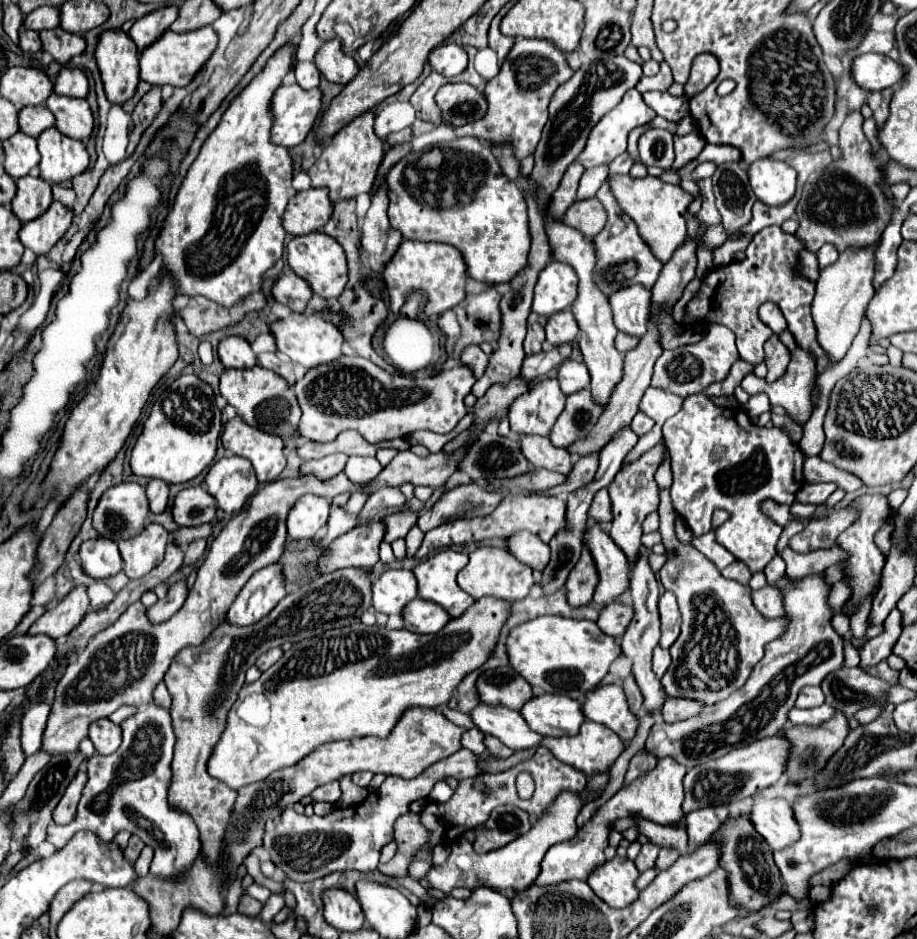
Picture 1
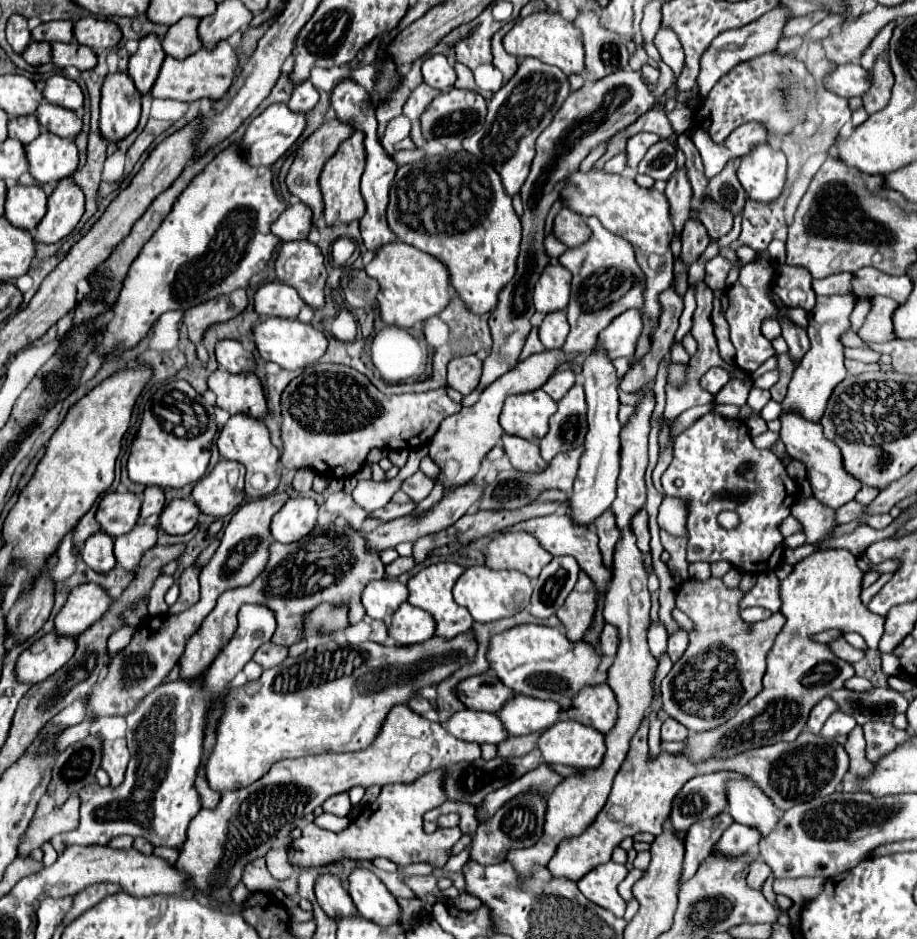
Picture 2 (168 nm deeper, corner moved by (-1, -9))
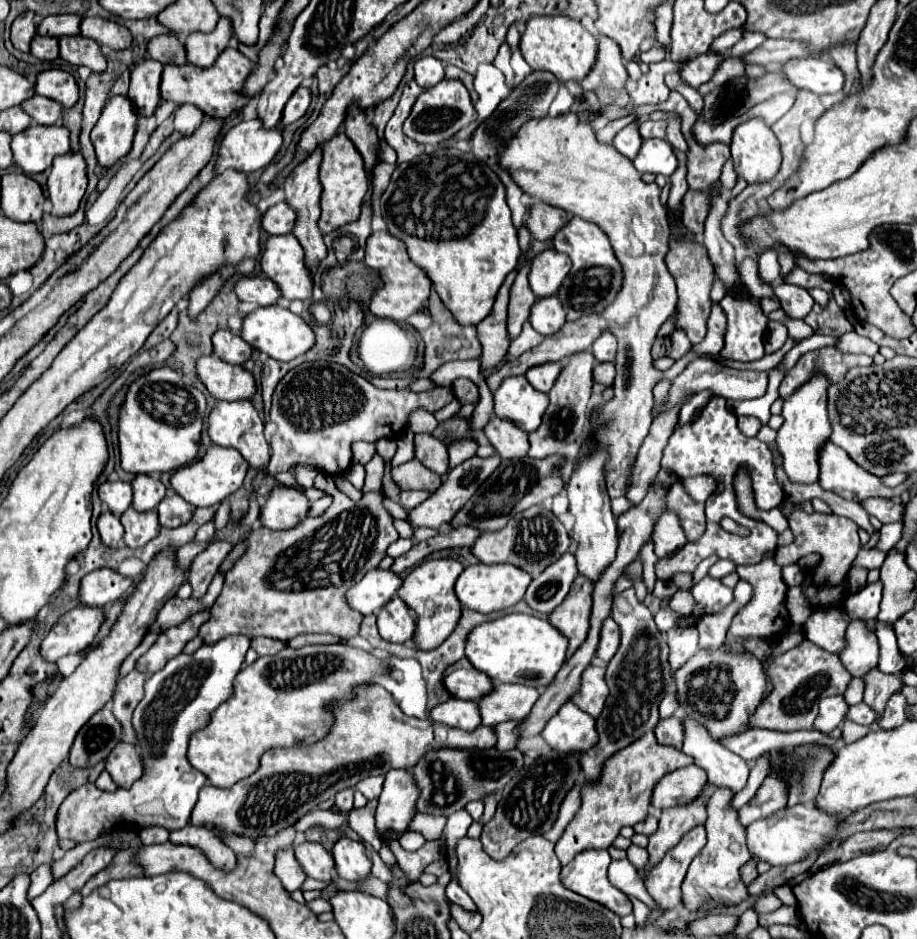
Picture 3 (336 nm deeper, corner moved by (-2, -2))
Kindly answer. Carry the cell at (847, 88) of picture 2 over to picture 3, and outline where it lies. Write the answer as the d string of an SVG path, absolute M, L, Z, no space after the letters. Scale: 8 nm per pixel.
M795 58L783 66L787 78L797 86L817 94L833 94L845 86L845 74L829 60Z

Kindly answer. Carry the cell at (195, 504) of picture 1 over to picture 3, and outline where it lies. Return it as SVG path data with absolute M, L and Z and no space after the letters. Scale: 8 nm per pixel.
M173 494L173 496L167 496L161 500L161 504L157 506L157 514L159 514L161 526L177 528L177 526L183 526L191 520L193 510L183 498Z

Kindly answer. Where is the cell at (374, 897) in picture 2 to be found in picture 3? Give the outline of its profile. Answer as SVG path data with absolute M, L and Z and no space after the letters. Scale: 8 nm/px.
M341 838L333 846L333 858L339 878L351 882L351 880L367 880L371 878L371 860L365 854L363 842L355 842L351 838Z

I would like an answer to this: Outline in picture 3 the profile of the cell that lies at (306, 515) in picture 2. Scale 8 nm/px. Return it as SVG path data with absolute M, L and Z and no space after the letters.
M279 486L271 492L269 500L261 508L261 524L269 530L291 530L303 518L309 516L309 500L295 488Z

